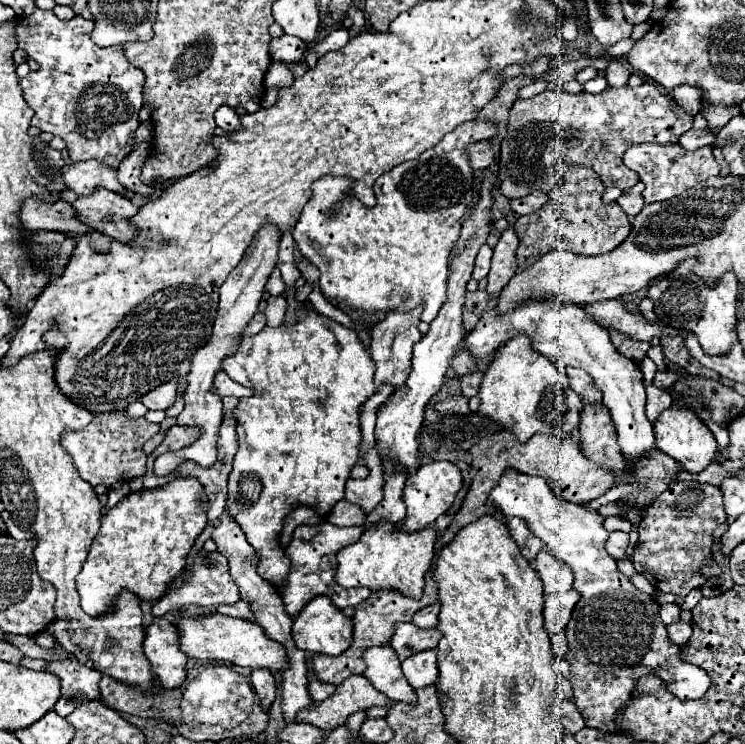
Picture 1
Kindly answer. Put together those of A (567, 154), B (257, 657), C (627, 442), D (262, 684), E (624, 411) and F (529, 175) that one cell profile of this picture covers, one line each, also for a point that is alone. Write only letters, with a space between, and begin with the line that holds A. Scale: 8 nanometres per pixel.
A F
B
C E
D

